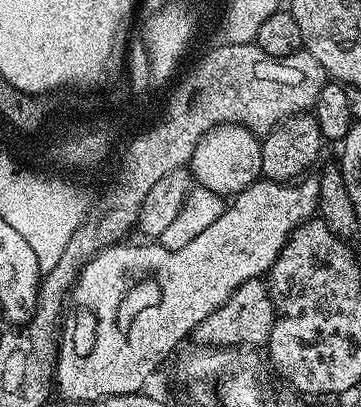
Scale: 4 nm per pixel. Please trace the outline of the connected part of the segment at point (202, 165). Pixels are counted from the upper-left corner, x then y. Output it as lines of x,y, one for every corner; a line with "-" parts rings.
219,124
202,135
188,167
201,187
223,198
233,198
262,176
261,139
239,124

